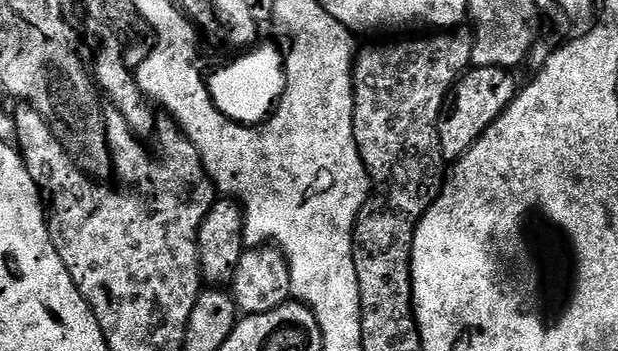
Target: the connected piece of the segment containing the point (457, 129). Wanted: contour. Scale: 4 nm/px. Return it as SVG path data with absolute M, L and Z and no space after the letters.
M473 67L457 80L437 122L441 153L446 160L460 159L473 146L473 142L509 108L519 90L519 83L513 80L513 75L512 70L503 67Z

